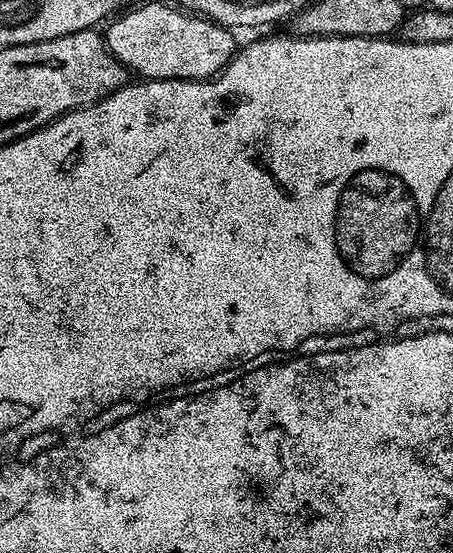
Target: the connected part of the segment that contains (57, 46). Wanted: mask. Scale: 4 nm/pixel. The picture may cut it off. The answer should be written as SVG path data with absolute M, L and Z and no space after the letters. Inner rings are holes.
M95 29L79 30L54 40L36 42L36 60L40 63L40 68L43 64L50 70L60 70L56 78L64 78L64 82L72 82L72 86L76 86L76 94L84 98L84 107L120 90L130 78L127 67L113 57L103 35Z

